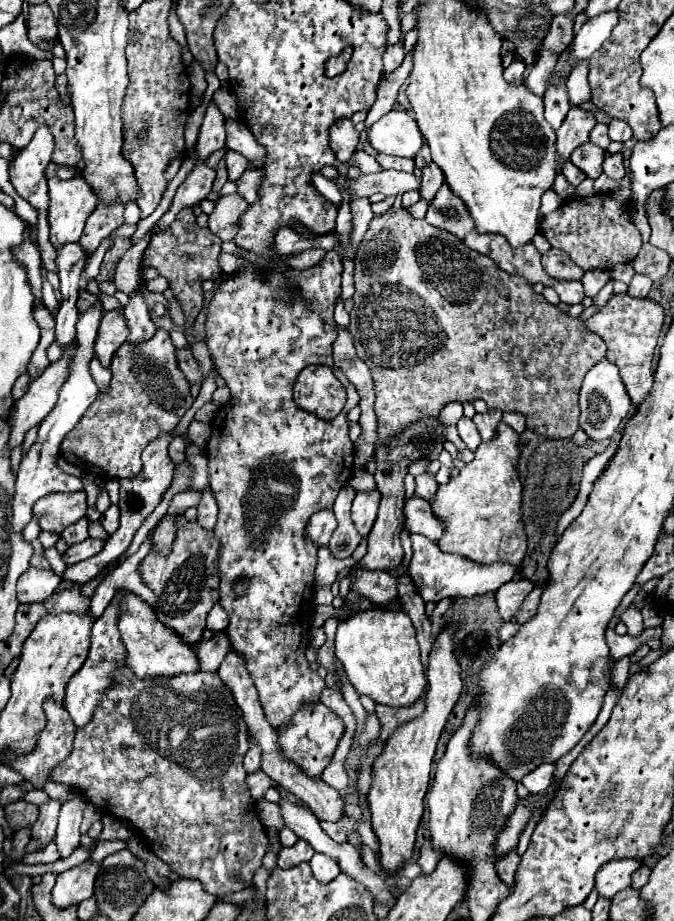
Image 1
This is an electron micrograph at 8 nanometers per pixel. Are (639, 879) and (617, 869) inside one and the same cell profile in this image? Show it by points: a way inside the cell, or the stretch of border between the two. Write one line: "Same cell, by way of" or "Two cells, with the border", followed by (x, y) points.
Two cells, with the border (631, 886), (631, 876), (633, 875), (633, 872), (635, 872), (635, 870), (638, 870), (642, 866), (643, 862)

